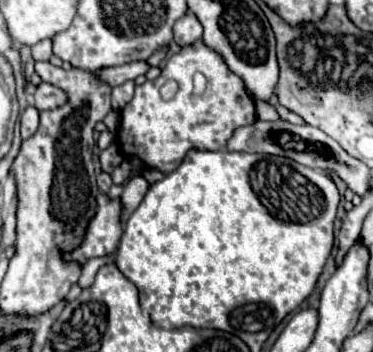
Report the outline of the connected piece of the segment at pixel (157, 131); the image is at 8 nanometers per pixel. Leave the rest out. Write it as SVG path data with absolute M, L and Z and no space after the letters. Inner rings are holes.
M196 40L172 56L156 80L146 80L142 86L136 86L134 98L120 112L118 146L126 158L138 156L144 166L168 174L178 168L188 150L224 150L228 138L240 126L252 122L256 122L256 104L248 96L244 82L228 70L226 62L212 48ZM196 70L208 78L208 86L200 96L192 94L192 76ZM166 80L178 82L178 92L172 100L160 98L160 88Z

